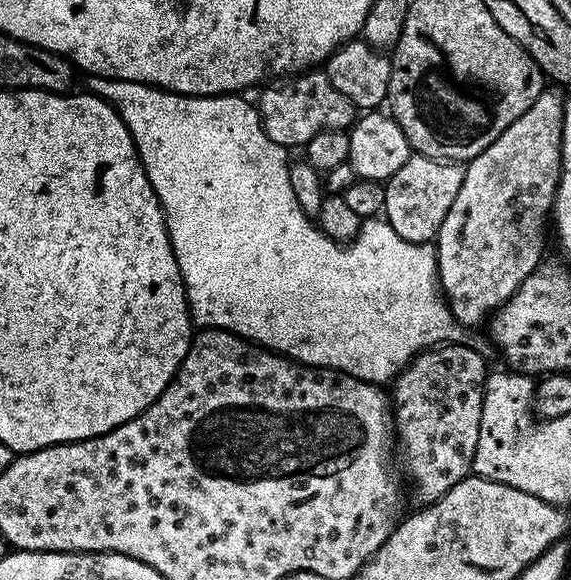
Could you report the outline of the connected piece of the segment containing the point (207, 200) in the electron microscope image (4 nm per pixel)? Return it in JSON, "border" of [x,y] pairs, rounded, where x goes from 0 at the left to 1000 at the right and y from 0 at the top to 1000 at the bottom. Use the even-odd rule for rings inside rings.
{"border":[[[196,133],[152,134],[152,152],[166,166],[182,169],[203,197],[217,207],[228,233],[238,248],[245,278],[252,283],[256,302],[270,322],[287,366],[287,383],[294,393],[294,410],[305,440],[312,447],[315,472],[322,483],[322,507],[329,510],[329,538],[345,562],[359,567],[392,567],[398,574],[413,574],[429,581],[443,595],[459,595],[494,609],[510,622],[527,622],[553,636],[590,636],[615,650],[653,660],[685,659],[718,624],[746,602],[783,595],[779,578],[795,578],[792,548],[795,543],[774,510],[765,479],[765,431],[755,421],[718,419],[683,391],[671,378],[637,378],[630,383],[627,405],[601,419],[578,412],[560,397],[548,376],[538,374],[515,343],[515,322],[508,322],[506,259],[480,247],[466,233],[462,214],[455,210],[455,190],[447,179],[426,174],[420,164],[380,164],[377,167],[333,167],[320,160],[303,160],[292,153],[277,153],[270,147],[250,147],[240,140],[203,140]]]}

